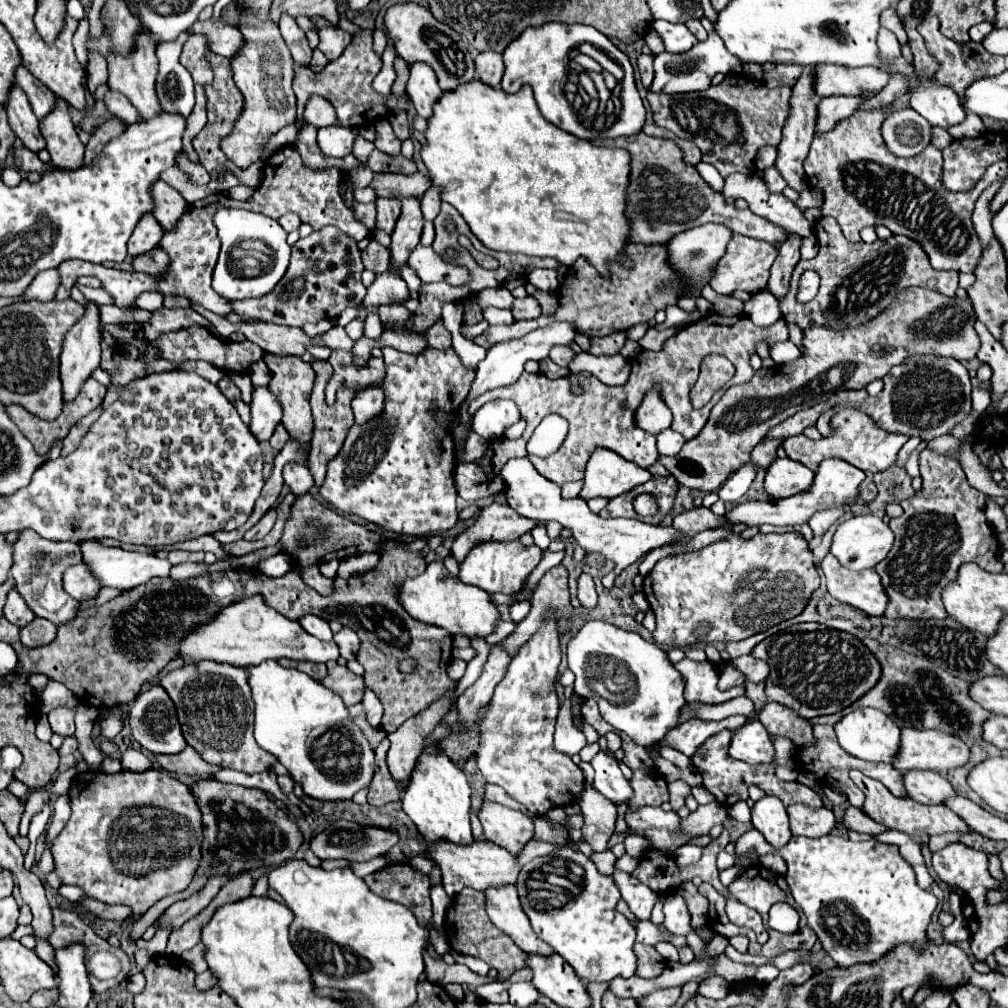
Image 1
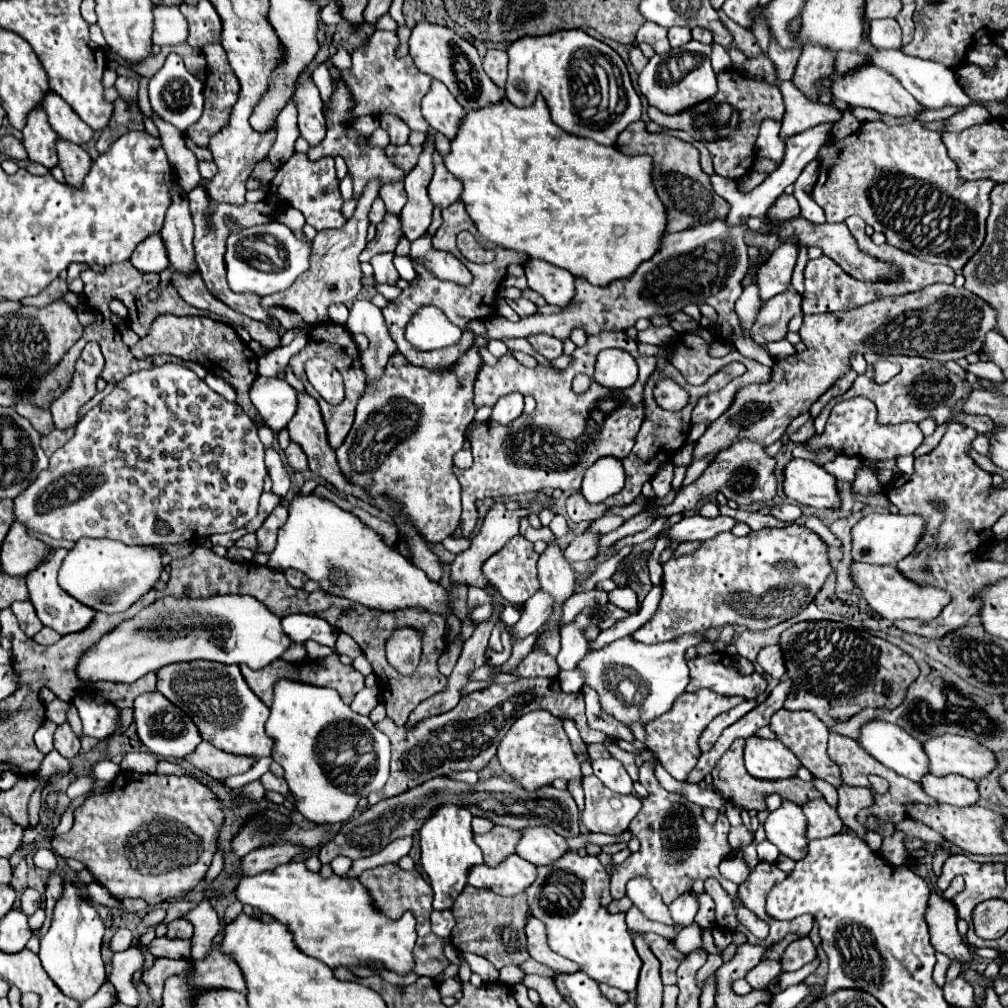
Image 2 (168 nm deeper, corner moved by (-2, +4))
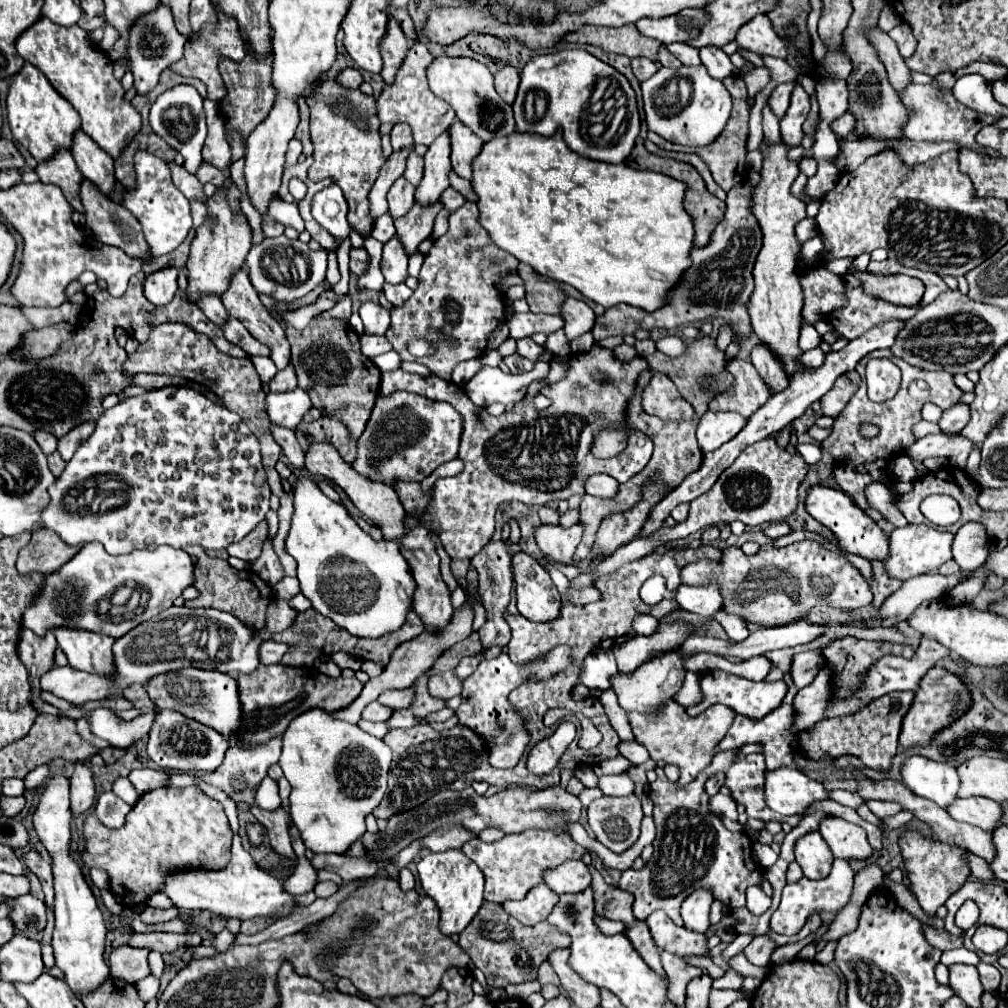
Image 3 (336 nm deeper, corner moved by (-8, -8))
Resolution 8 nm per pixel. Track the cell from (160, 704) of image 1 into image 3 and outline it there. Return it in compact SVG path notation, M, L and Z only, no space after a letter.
M162 709L156 713L156 719L148 733L148 757L162 769L210 773L222 763L222 755L226 753L226 749L226 739L222 739L222 735L216 735L214 729L170 709Z

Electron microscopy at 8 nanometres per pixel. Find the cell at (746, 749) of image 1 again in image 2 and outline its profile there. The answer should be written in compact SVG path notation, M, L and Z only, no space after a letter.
M758 737L746 739L744 761L746 761L746 771L754 779L764 779L764 781L796 777L796 771L802 767L802 763L796 759L792 751L788 751L788 747L784 747L778 741L768 741Z

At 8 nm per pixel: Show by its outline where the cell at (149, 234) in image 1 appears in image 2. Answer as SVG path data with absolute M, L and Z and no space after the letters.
M152 235L146 241L142 241L136 251L132 253L132 265L140 273L162 273L170 263L166 255L166 247L160 239L160 235Z

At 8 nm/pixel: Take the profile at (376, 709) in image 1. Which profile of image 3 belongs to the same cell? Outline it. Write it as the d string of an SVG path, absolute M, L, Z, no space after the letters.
M360 721L358 723L364 731L368 731L370 735L374 735L374 737L384 737L388 731L390 731L390 727L388 727L388 723L386 721L382 721L382 723L370 723L370 721Z

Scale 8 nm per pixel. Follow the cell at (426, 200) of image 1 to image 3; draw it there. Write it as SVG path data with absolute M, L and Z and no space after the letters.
M448 187L448 189L440 195L440 203L442 203L442 207L448 209L450 213L456 211L458 207L462 207L464 201L466 201L466 199L464 199L456 189L452 189L452 187Z

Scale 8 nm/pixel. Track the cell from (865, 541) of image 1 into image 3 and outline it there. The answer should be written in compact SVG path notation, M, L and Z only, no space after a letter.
M906 525L900 529L894 529L890 533L890 549L888 557L882 561L884 569L890 577L906 581L910 577L922 575L922 573L934 573L944 561L952 557L952 533L948 531L938 531L928 525Z

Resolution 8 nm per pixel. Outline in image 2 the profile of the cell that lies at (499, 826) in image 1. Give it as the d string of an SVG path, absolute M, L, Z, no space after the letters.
M550 827L524 829L522 839L516 847L516 853L522 859L540 867L540 865L552 863L552 861L560 859L560 855L568 853L568 843L564 837L554 833Z

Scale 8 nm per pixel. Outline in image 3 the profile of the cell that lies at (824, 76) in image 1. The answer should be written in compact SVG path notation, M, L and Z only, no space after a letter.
M908 83L902 91L898 91L898 97L902 101L902 105L908 111L908 117L902 125L902 133L908 139L926 139L926 141L956 141L962 147L970 147L970 149L980 149L974 141L976 133L982 129L984 121L986 123L994 123L996 119L990 115L980 115L968 107L964 107L962 103L958 103L952 93L948 91L948 95L934 95L934 87L928 85L918 85L918 83Z

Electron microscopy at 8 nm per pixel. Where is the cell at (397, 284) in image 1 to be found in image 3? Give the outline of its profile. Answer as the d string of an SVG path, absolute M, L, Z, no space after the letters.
M392 237L384 245L382 265L380 265L380 271L382 271L384 279L386 279L386 283L390 283L390 285L404 283L406 277L408 277L406 265L408 265L408 255L402 251L402 243L398 243L398 239Z

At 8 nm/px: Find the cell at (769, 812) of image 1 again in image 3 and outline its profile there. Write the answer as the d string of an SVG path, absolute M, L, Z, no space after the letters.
M810 831L800 839L796 839L794 855L796 855L796 863L804 871L804 877L808 879L826 877L830 873L830 863L834 861L820 831Z

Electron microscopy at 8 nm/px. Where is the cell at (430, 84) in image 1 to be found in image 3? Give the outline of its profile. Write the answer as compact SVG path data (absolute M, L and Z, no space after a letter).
M454 121L448 127L448 135L452 141L452 169L460 177L470 179L470 163L482 149L482 139L478 139L478 135L474 135L474 131L470 131L462 121Z

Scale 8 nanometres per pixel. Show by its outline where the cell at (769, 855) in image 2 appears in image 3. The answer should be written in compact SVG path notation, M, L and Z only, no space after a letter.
M754 843L752 853L754 853L754 859L758 861L758 865L764 867L764 869L772 867L776 863L776 859L778 859L778 853L774 853L770 845L762 845L762 843Z

